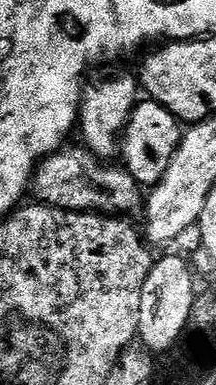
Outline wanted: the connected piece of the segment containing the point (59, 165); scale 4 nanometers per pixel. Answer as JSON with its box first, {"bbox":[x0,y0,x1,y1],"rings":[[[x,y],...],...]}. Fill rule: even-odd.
{"bbox":[33,145,145,216],"rings":[[[68,145],[66,148],[48,154],[38,166],[35,167],[33,179],[33,194],[44,206],[56,206],[59,210],[72,210],[78,214],[106,214],[108,216],[131,216],[135,209],[142,207],[145,202],[145,194],[139,182],[122,165],[104,164],[96,158],[90,150],[82,145]]]}

